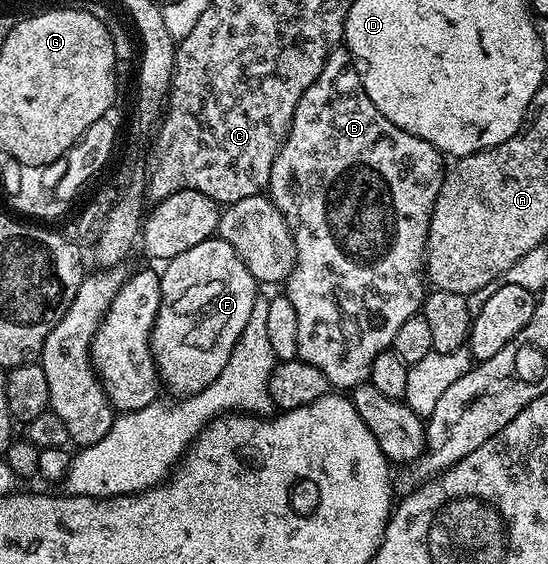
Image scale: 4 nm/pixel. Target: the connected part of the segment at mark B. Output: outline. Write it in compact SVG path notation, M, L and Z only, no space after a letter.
M347 52L331 53L322 67L320 77L310 83L310 87L302 95L298 107L292 116L292 126L288 129L288 136L284 138L284 146L278 151L274 159L274 167L270 171L270 183L267 192L272 201L282 211L290 230L291 248L296 248L294 264L286 278L286 296L290 303L294 303L294 315L298 315L298 351L299 360L318 367L328 380L329 386L340 391L351 391L357 385L365 384L370 375L370 367L378 355L391 346L394 335L398 335L398 327L406 323L406 319L417 316L421 312L426 296L426 245L428 239L428 224L432 218L432 208L438 199L438 191L444 186L446 172L445 154L436 150L433 145L426 143L426 139L418 139L418 135L410 135L410 131L402 131L370 99L360 81L360 74L348 66L350 57Z

